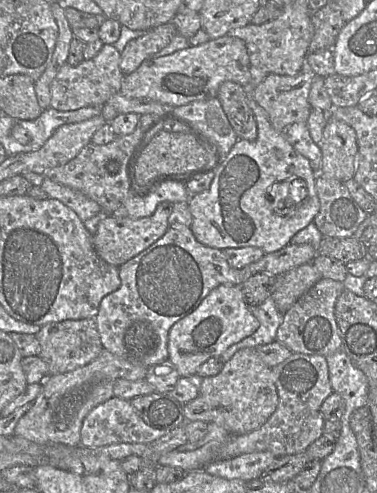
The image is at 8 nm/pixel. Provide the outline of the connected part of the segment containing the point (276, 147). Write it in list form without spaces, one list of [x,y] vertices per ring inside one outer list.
[[[250,67],[247,102],[258,127],[256,140],[238,139],[222,159],[208,189],[190,195],[191,230],[197,241],[217,249],[257,247],[265,254],[290,244],[292,237],[307,227],[320,209],[316,191],[318,173],[298,153],[282,132],[275,130],[268,113],[255,101],[254,88],[269,74]]]

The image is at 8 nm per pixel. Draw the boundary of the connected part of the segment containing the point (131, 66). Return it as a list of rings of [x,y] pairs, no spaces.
[[[172,22],[154,27],[138,38],[130,40],[120,53],[119,68],[122,74],[134,72],[146,59],[166,47],[178,34]]]

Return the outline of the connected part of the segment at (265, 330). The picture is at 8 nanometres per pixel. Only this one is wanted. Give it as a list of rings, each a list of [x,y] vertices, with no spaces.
[[[271,296],[257,306],[249,306],[251,313],[259,321],[259,328],[250,336],[228,347],[220,356],[222,362],[228,361],[238,350],[266,345],[276,340],[278,327],[284,319]]]

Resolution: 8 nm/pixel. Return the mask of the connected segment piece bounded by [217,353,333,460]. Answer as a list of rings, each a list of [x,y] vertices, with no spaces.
[[[292,353],[272,370],[279,396],[276,410],[259,428],[247,434],[230,436],[219,448],[217,460],[262,451],[270,452],[277,458],[298,454],[305,452],[316,439],[323,435],[325,419],[320,412],[320,406],[333,392],[326,357]]]

